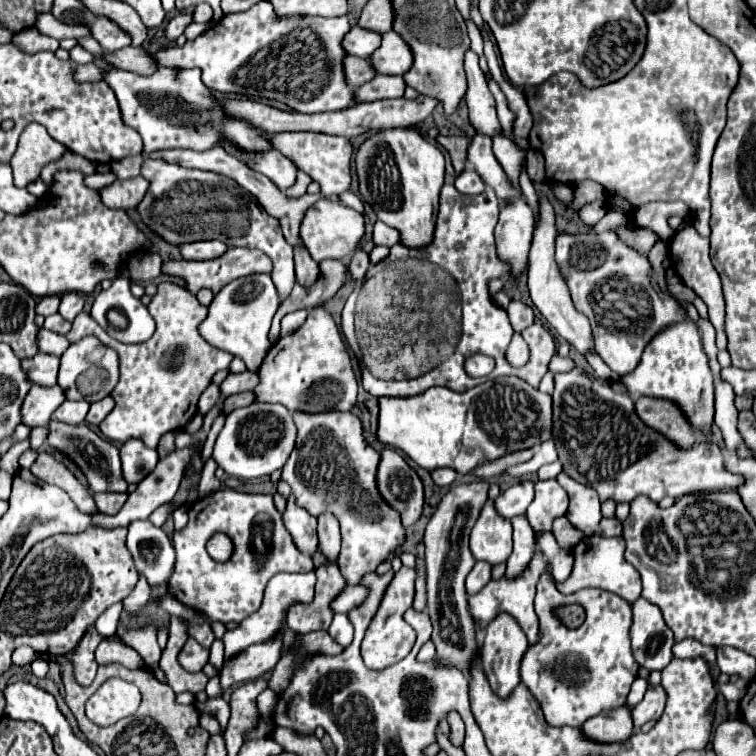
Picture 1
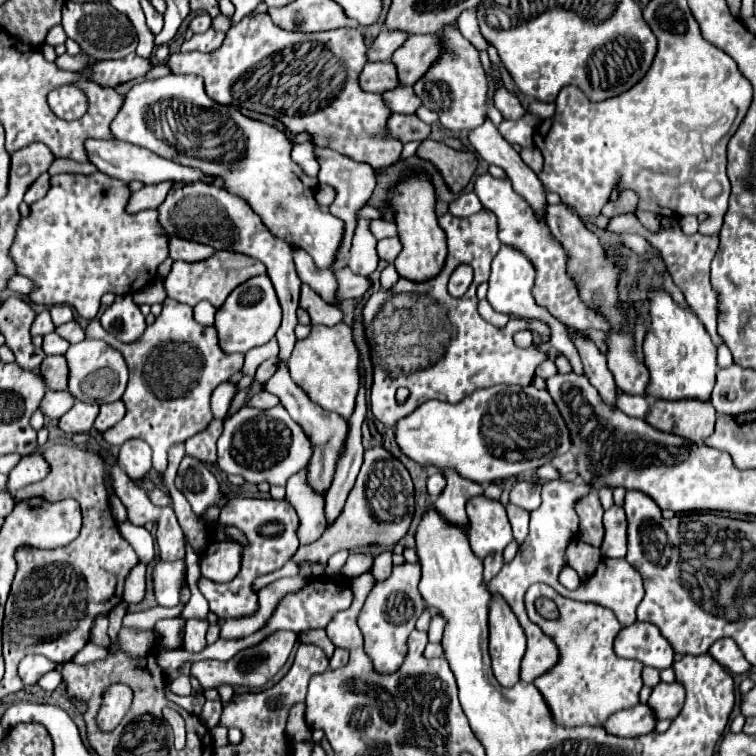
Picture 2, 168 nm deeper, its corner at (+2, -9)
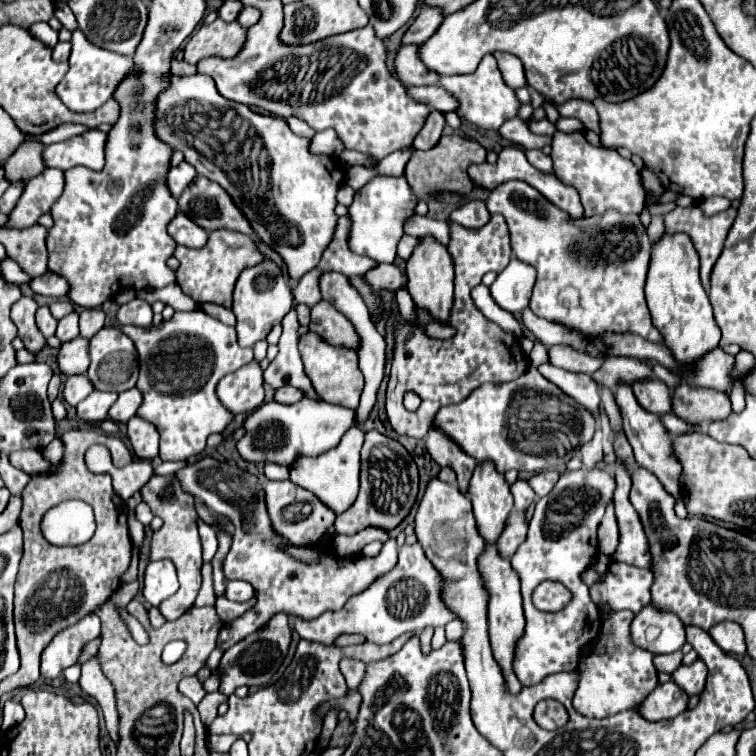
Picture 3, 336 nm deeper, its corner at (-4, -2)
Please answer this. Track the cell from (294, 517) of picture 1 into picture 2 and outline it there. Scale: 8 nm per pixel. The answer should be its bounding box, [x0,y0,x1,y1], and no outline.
[286,469,328,545]

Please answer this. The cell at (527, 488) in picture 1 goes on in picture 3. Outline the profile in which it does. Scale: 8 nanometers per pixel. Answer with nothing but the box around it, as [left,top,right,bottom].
[528,470,558,498]

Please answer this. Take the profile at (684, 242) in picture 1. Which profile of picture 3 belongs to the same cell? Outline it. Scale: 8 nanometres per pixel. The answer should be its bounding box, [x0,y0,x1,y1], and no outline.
[664,206,736,292]

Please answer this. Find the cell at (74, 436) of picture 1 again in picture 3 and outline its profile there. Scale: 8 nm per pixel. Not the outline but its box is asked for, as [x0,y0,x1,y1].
[142,476,202,620]

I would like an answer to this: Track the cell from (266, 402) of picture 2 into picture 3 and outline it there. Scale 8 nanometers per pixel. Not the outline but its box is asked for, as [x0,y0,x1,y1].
[274,386,302,404]

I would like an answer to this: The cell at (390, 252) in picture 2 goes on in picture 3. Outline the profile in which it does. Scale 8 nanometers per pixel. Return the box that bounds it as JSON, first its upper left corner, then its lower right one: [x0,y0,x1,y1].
[398,234,418,260]

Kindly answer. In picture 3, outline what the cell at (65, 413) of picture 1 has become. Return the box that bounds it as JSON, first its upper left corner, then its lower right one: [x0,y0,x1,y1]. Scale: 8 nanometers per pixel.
[76,390,116,422]

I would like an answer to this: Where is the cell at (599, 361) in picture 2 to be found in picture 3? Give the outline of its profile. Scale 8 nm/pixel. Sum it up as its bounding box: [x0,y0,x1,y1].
[614,382,682,502]

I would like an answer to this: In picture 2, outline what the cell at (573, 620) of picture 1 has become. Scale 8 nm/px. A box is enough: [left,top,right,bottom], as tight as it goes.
[536,599,558,619]

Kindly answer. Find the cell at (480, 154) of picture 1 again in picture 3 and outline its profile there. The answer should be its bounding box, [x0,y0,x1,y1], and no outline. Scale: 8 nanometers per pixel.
[486,180,662,342]

